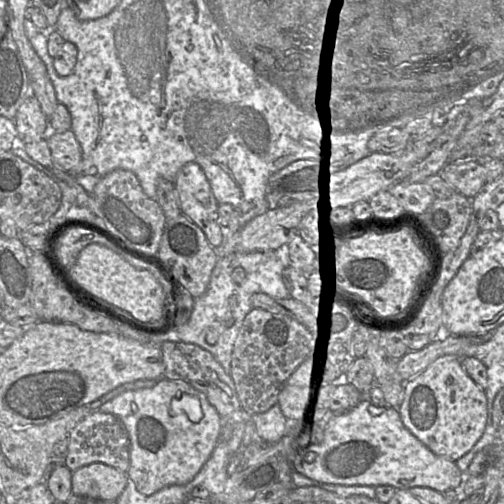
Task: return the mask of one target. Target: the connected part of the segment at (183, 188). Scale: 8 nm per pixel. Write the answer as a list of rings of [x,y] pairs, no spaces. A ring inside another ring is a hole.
[[[196,163],[183,166],[174,185],[181,213],[204,232],[212,247],[220,246],[223,236],[218,223],[219,203],[202,168]]]

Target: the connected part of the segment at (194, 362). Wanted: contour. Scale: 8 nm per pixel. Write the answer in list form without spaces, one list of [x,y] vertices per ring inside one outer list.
[[[165,341],[159,343],[159,346],[165,366],[163,378],[183,381],[203,393],[223,420],[247,422],[251,419],[251,415],[242,409],[231,376],[210,352],[196,344],[184,342]]]

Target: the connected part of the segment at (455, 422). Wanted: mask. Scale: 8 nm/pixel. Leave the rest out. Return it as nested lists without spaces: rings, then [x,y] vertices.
[[[443,356],[424,371],[404,383],[404,399],[398,408],[405,427],[434,454],[457,461],[468,453],[482,437],[488,422],[488,401],[485,390],[479,387],[463,368],[460,357]]]

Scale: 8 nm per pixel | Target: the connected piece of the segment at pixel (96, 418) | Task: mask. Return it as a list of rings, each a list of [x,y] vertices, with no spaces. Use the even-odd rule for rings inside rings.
[[[95,411],[80,421],[70,433],[65,466],[75,471],[92,463],[104,463],[125,473],[130,466],[129,434],[122,421],[113,414]]]

